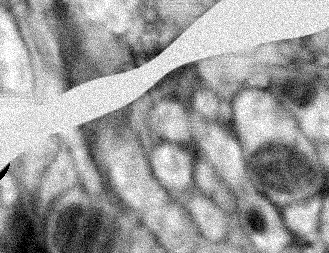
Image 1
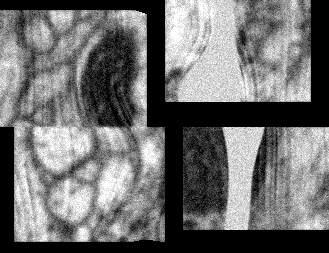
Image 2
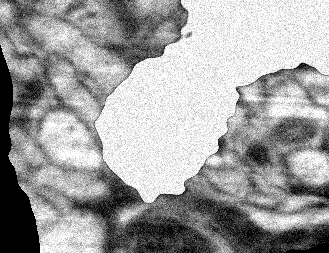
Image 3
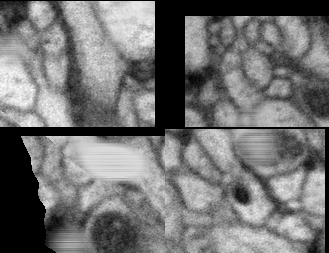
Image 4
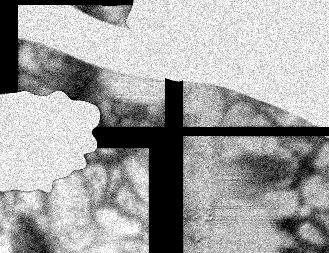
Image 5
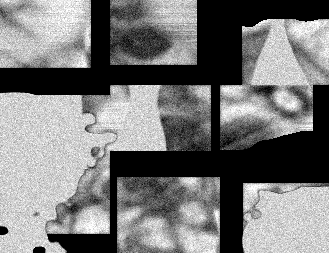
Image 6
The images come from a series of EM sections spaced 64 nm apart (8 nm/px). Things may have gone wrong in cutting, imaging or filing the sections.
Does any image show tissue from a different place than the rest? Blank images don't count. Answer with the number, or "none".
2

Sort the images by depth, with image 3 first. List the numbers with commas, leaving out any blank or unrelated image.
3, 5, 6, 1, 4

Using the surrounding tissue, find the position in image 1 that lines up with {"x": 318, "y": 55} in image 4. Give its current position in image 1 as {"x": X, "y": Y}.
{"x": 268, "y": 54}

